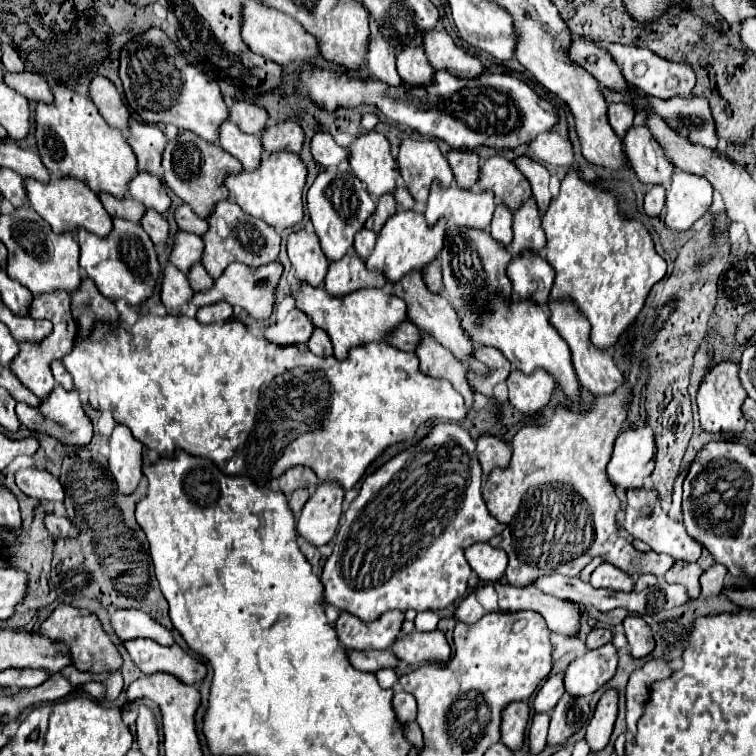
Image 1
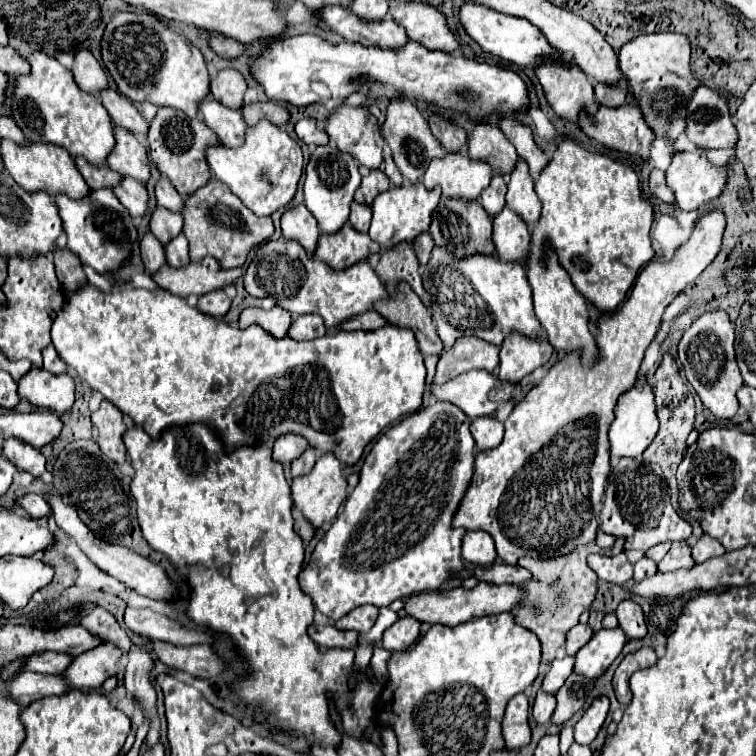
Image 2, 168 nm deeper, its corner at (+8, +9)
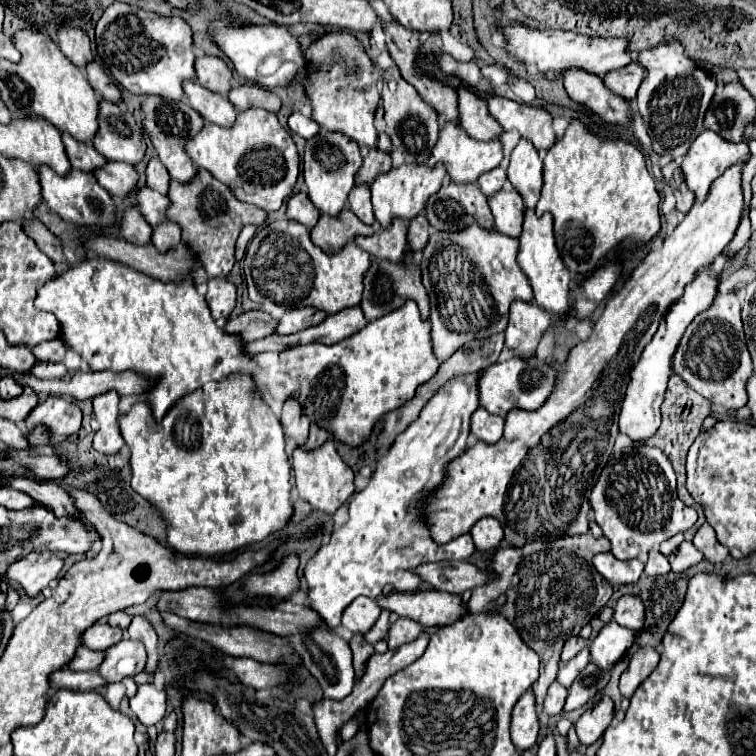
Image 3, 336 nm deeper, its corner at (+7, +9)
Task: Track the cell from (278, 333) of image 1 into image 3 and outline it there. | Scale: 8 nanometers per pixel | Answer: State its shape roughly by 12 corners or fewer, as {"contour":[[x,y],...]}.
{"contour":[[253,310],[229,318],[223,330],[253,342],[273,334],[275,318]]}

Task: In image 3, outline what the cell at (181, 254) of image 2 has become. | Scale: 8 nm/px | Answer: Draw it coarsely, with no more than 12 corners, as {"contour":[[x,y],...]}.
{"contour":[[171,220],[153,228],[151,242],[169,250],[181,242],[181,228]]}

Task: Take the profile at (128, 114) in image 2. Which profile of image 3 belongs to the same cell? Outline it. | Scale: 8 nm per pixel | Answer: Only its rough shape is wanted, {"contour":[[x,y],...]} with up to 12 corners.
{"contour":[[97,62],[85,66],[89,84],[109,102],[121,92]]}

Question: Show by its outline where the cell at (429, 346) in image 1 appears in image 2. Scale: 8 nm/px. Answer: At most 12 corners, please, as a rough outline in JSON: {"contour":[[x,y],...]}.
{"contour":[[410,286],[378,302],[392,326],[412,330],[424,356],[444,342]]}

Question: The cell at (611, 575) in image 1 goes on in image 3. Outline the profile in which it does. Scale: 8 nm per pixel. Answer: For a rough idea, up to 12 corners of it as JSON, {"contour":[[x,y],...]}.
{"contour":[[611,552],[597,554],[593,566],[611,584],[635,584],[645,564],[623,562]]}

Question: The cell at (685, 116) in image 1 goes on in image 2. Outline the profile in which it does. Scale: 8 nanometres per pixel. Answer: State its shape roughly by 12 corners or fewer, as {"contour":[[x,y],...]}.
{"contour":[[698,86],[684,134],[698,148],[732,148],[726,98]]}

